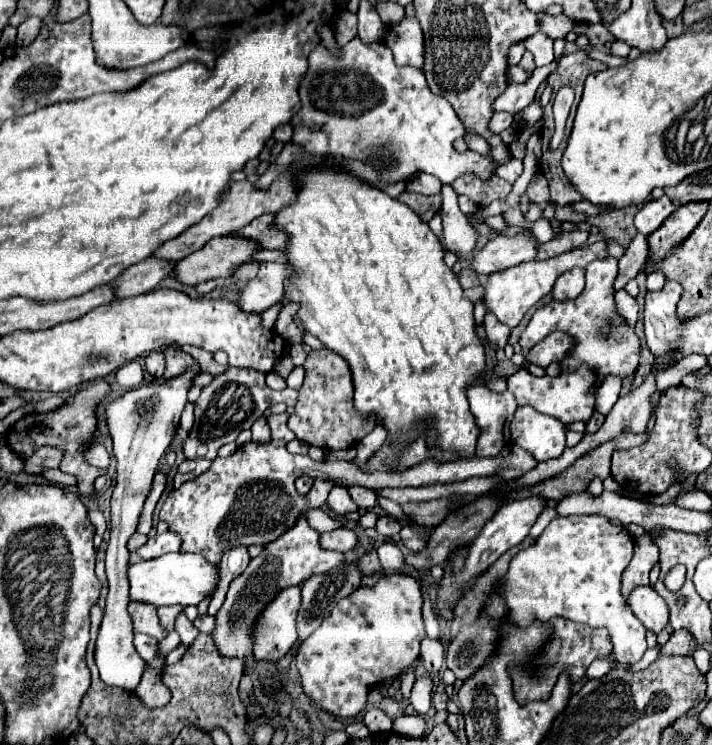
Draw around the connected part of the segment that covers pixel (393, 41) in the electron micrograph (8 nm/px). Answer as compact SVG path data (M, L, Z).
M403 18L399 24L389 26L385 44L393 50L397 66L411 66L423 70L425 46L417 18Z

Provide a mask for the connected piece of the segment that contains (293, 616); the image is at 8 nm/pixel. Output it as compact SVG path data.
M299 586L285 588L281 596L261 618L261 628L257 628L257 644L253 646L257 660L279 660L297 642L297 612L301 608Z

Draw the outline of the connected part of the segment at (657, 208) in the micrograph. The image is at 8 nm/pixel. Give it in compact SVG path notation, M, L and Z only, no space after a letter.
M661 196L659 200L647 200L643 204L643 208L637 212L635 216L635 226L641 234L651 234L655 232L673 212L677 210L677 206L667 198Z

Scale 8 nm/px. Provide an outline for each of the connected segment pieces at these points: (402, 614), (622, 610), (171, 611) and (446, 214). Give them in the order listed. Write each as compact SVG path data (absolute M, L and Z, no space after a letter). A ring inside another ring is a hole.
M383 574L373 586L359 586L353 594L339 600L329 618L299 646L299 674L305 694L317 708L335 716L355 716L365 708L367 688L399 676L419 658L419 644L425 638L421 616L423 592L421 582L413 574Z
M567 516L555 518L543 530L543 534L525 550L519 550L511 558L509 572L503 578L503 596L511 608L511 620L517 626L529 626L531 620L551 620L555 616L563 616L573 622L581 622L593 628L607 628L613 650L619 664L639 662L647 650L645 642L645 626L633 616L627 600L621 594L621 574L633 558L633 538L621 526L611 524L605 516Z
M163 606L157 608L157 616L159 616L159 624L165 630L165 634L169 634L171 630L175 630L175 618L185 610L185 606Z
M451 184L441 186L441 218L443 218L443 246L455 254L469 254L477 244L475 222L469 220L457 206L457 192Z

